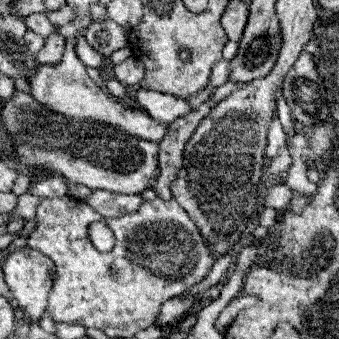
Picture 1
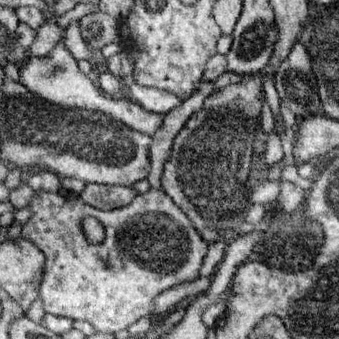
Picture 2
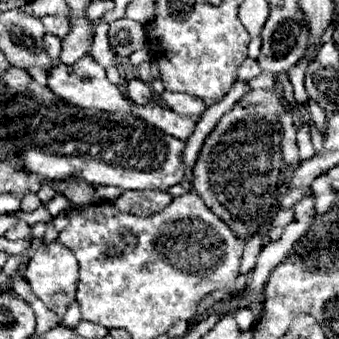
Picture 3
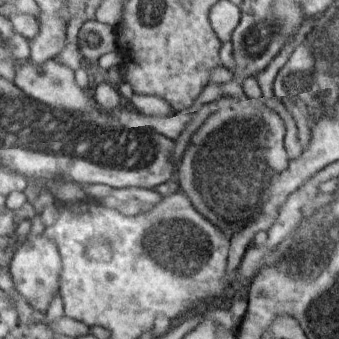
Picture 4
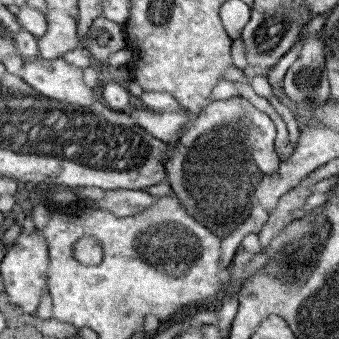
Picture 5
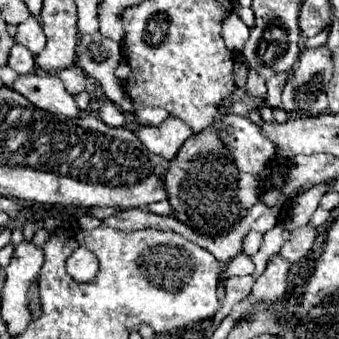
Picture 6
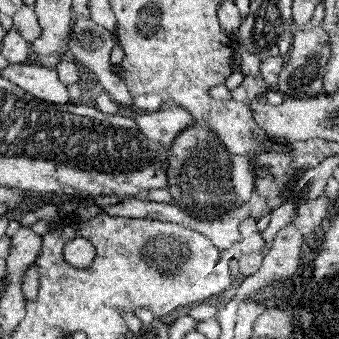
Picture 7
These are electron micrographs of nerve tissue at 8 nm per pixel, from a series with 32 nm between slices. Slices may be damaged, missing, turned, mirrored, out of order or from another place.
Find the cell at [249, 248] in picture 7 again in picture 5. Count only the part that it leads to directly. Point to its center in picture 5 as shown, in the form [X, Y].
[252, 244]

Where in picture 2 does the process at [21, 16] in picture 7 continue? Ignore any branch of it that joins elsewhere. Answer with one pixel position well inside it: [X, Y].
[32, 17]

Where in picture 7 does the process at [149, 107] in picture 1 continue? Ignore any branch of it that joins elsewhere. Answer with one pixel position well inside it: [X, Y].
[146, 104]

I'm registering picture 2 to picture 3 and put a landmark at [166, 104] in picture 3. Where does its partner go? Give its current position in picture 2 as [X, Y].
[136, 98]

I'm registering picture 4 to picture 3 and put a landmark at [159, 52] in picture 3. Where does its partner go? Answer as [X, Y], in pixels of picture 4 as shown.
[129, 55]

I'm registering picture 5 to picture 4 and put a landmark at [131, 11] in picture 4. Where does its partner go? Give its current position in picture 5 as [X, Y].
[141, 9]

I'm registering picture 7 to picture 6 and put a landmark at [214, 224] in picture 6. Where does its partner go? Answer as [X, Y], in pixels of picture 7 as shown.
[211, 211]

